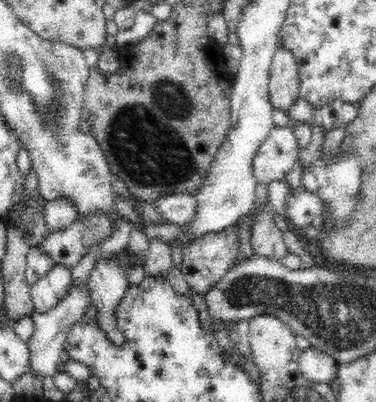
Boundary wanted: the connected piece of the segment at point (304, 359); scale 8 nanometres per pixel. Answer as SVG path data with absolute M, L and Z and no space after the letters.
M308 348L301 352L298 361L302 376L313 384L331 384L337 376L337 360L322 350Z

